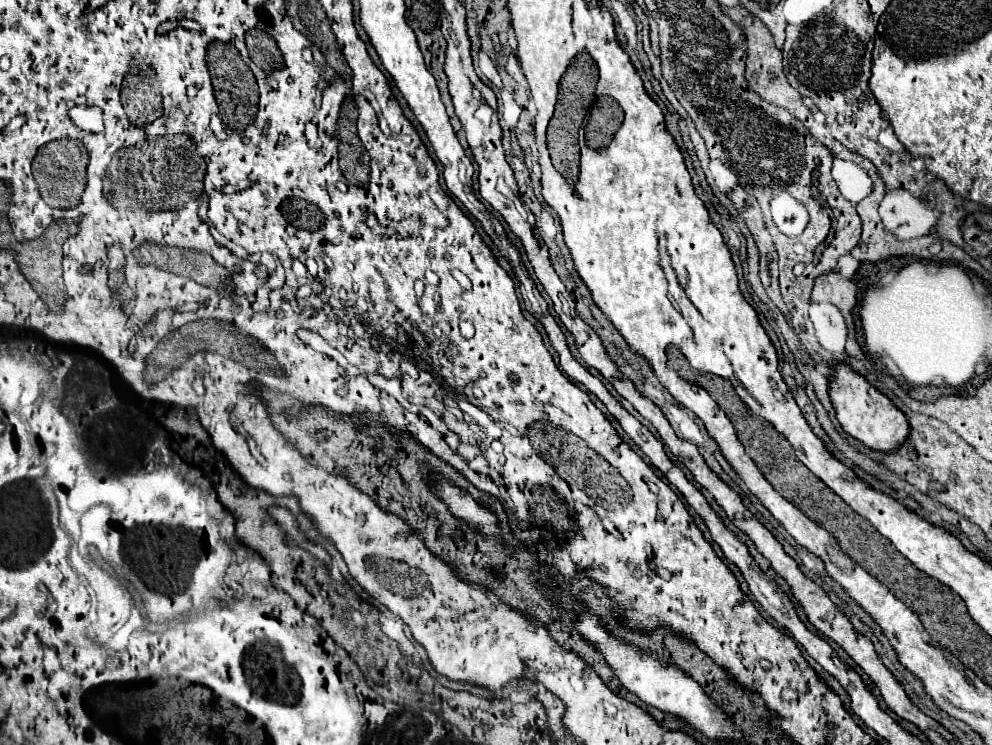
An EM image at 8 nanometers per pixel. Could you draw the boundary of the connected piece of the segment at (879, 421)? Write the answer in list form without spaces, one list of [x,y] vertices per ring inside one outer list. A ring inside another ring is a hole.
[[[836,363],[836,367],[832,369],[828,393],[842,429],[860,439],[864,445],[878,451],[892,451],[900,447],[900,443],[904,443],[904,437],[908,437],[906,415],[884,393],[870,385],[860,373],[852,371],[846,363]]]

